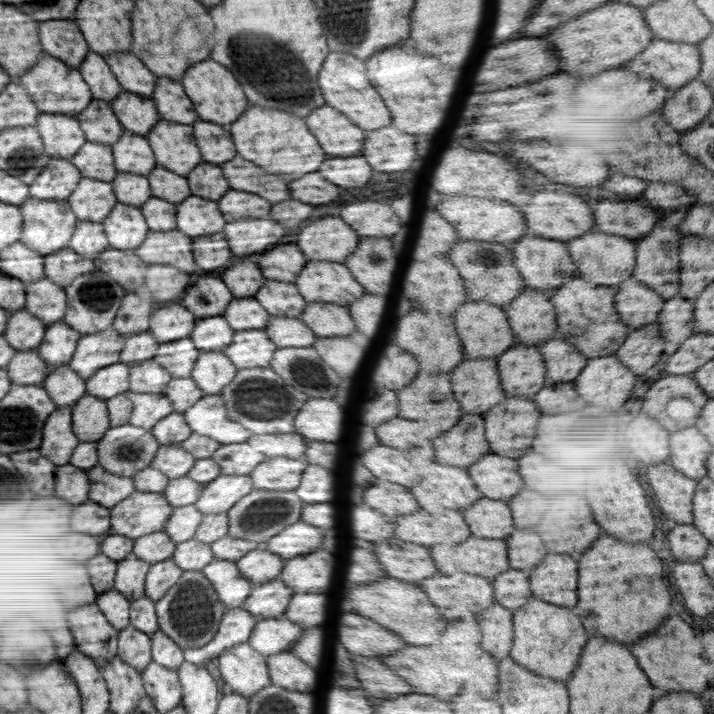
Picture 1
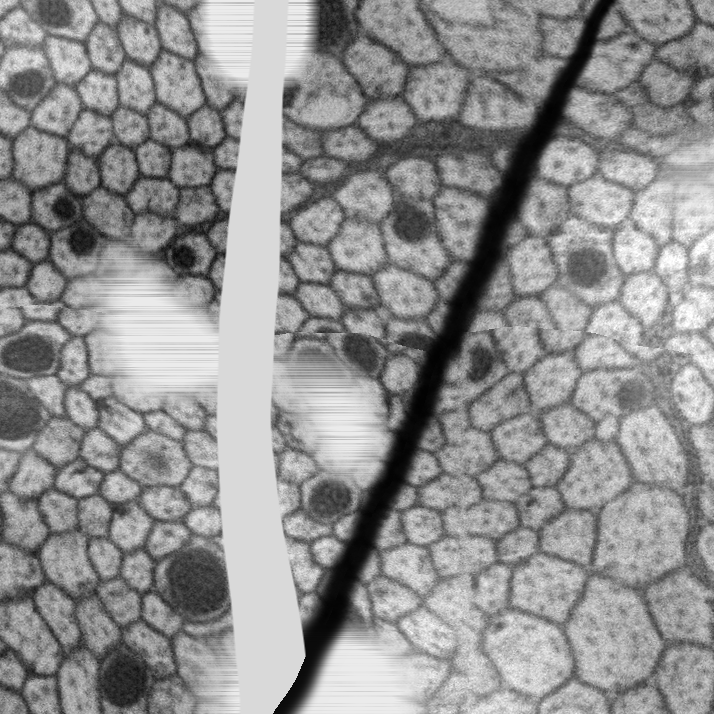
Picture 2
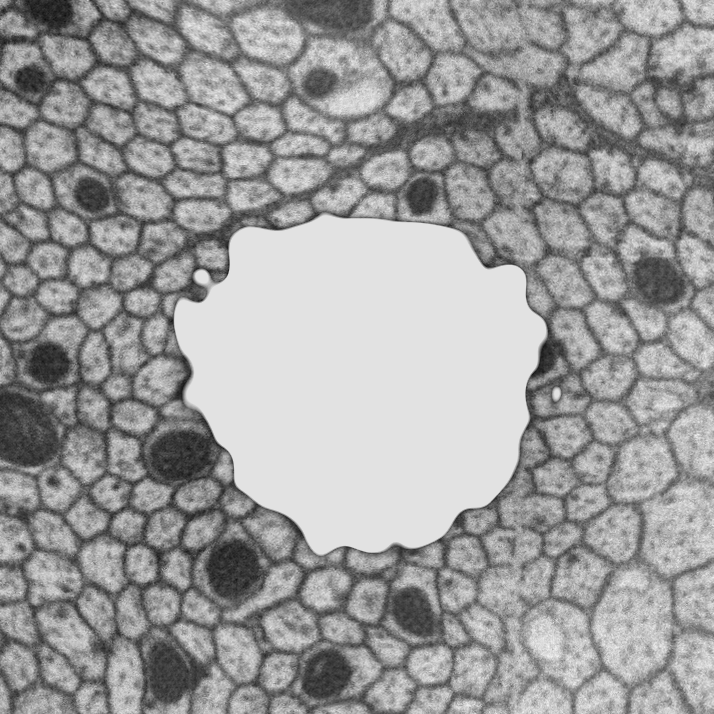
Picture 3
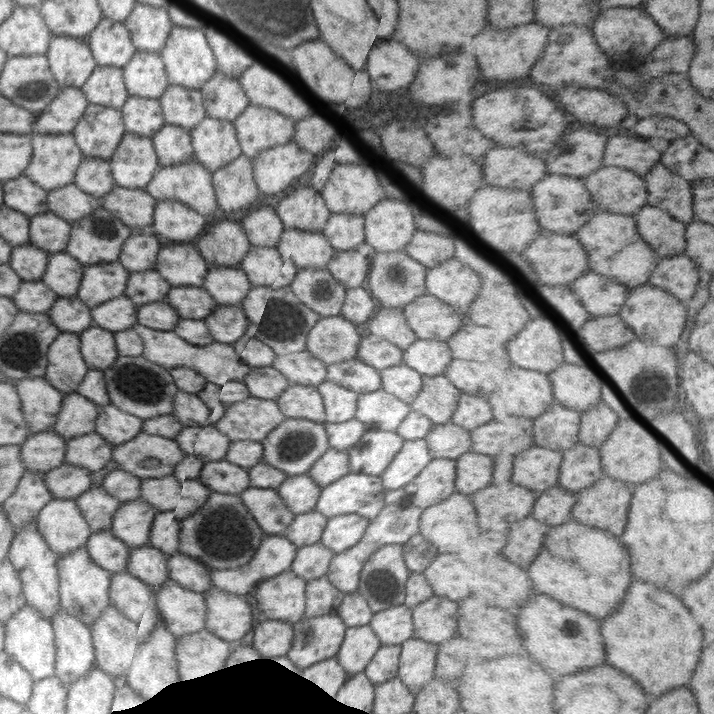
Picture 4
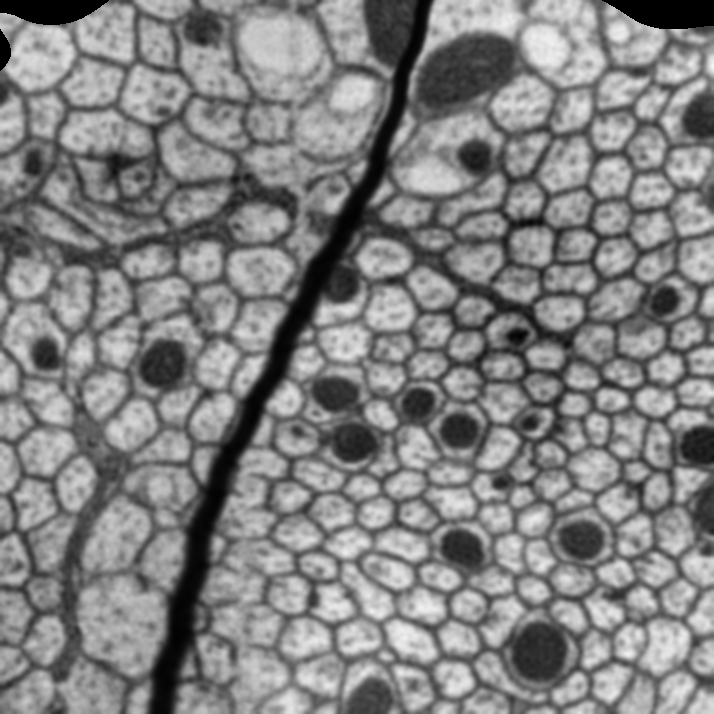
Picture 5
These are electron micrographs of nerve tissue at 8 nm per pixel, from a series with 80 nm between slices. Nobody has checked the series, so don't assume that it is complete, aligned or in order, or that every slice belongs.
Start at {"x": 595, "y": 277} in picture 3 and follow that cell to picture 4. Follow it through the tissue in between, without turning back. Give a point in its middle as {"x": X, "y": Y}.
{"x": 562, "y": 261}

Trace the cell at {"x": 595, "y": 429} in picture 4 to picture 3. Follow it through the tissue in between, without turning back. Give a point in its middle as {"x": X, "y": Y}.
{"x": 595, "y": 465}

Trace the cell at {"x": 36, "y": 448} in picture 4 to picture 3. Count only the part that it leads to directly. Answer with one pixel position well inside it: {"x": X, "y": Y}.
{"x": 83, "y": 455}

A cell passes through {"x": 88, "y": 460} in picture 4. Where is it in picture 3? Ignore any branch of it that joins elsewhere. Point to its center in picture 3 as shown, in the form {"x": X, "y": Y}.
{"x": 123, "y": 457}

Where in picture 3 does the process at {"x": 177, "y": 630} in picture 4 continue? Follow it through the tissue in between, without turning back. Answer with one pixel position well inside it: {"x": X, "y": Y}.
{"x": 198, "y": 642}

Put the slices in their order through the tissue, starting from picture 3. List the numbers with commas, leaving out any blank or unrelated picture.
3, 5, 2, 1, 4

